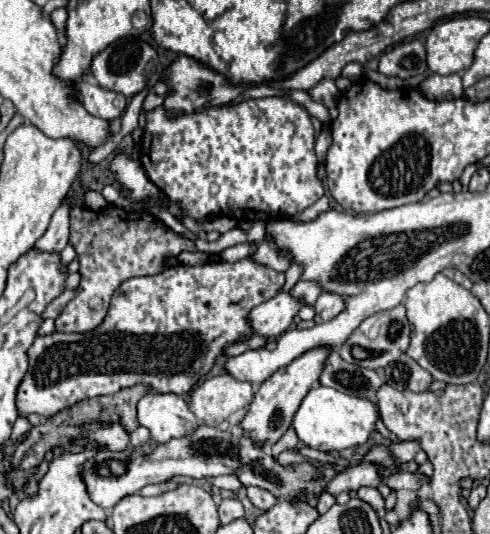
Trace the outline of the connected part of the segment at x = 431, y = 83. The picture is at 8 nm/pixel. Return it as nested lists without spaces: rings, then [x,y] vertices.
[[[432,73],[420,83],[420,91],[428,99],[442,101],[442,99],[462,97],[464,87],[462,87],[462,81],[460,81],[458,73],[452,73],[452,75],[436,75],[436,73]]]

